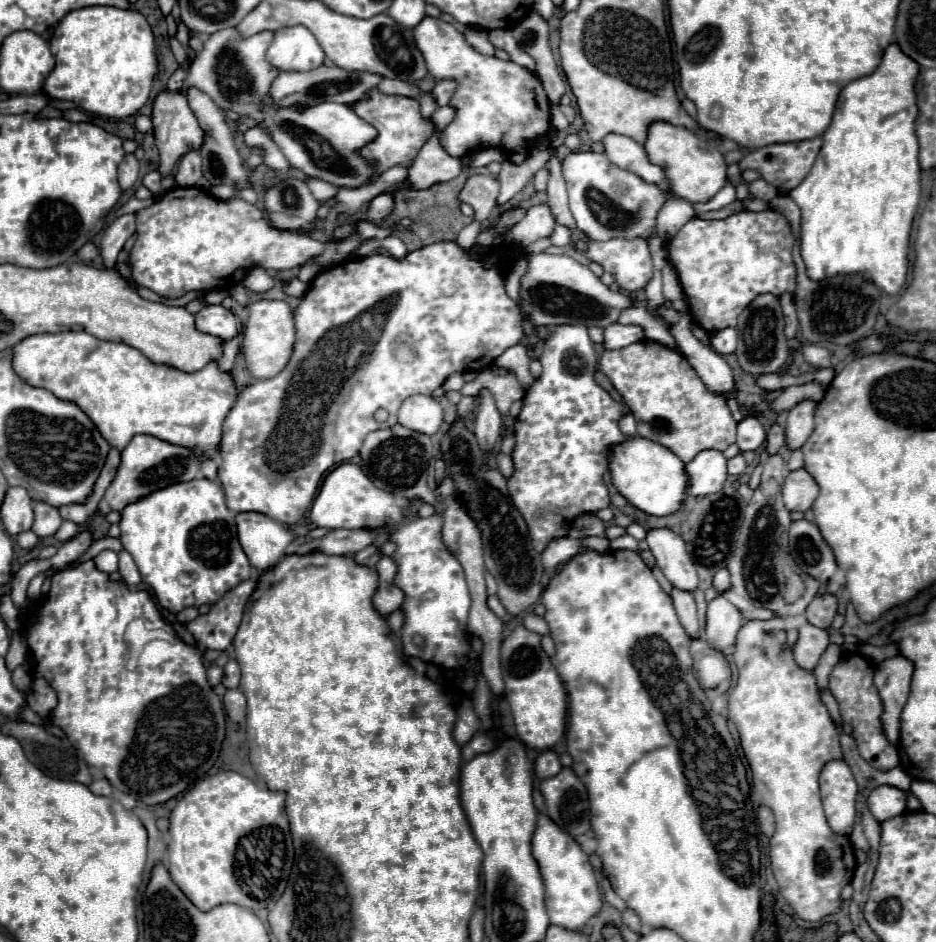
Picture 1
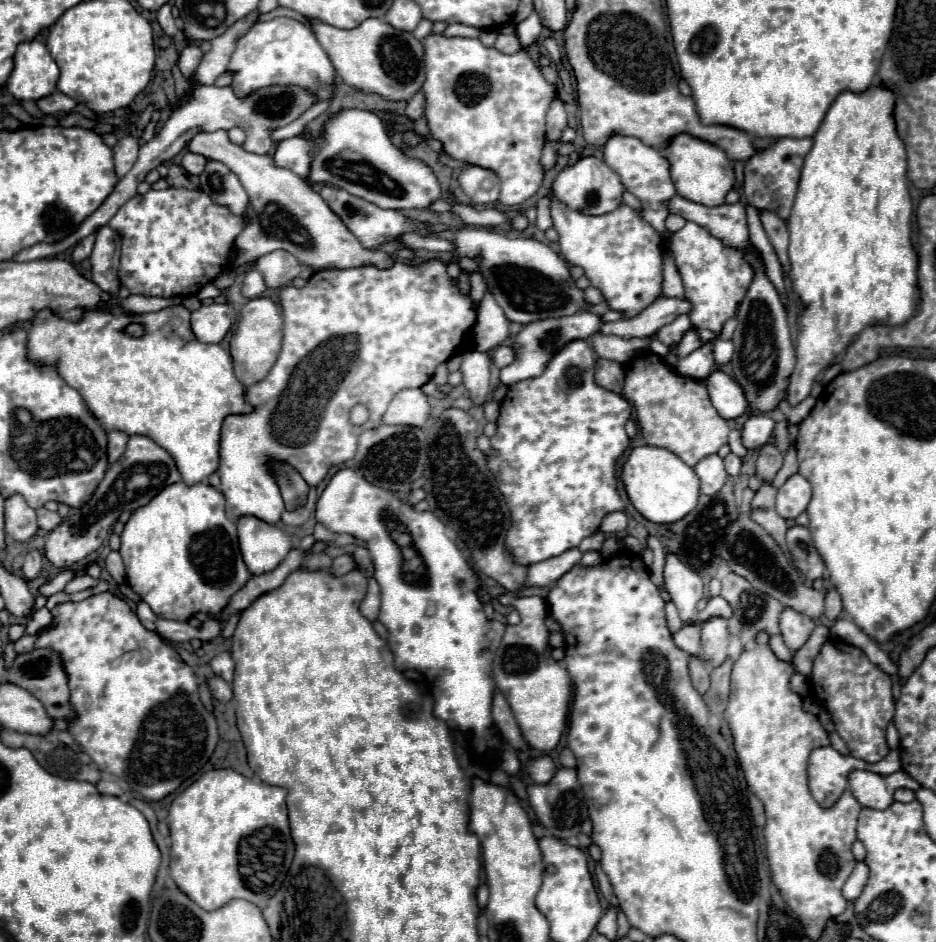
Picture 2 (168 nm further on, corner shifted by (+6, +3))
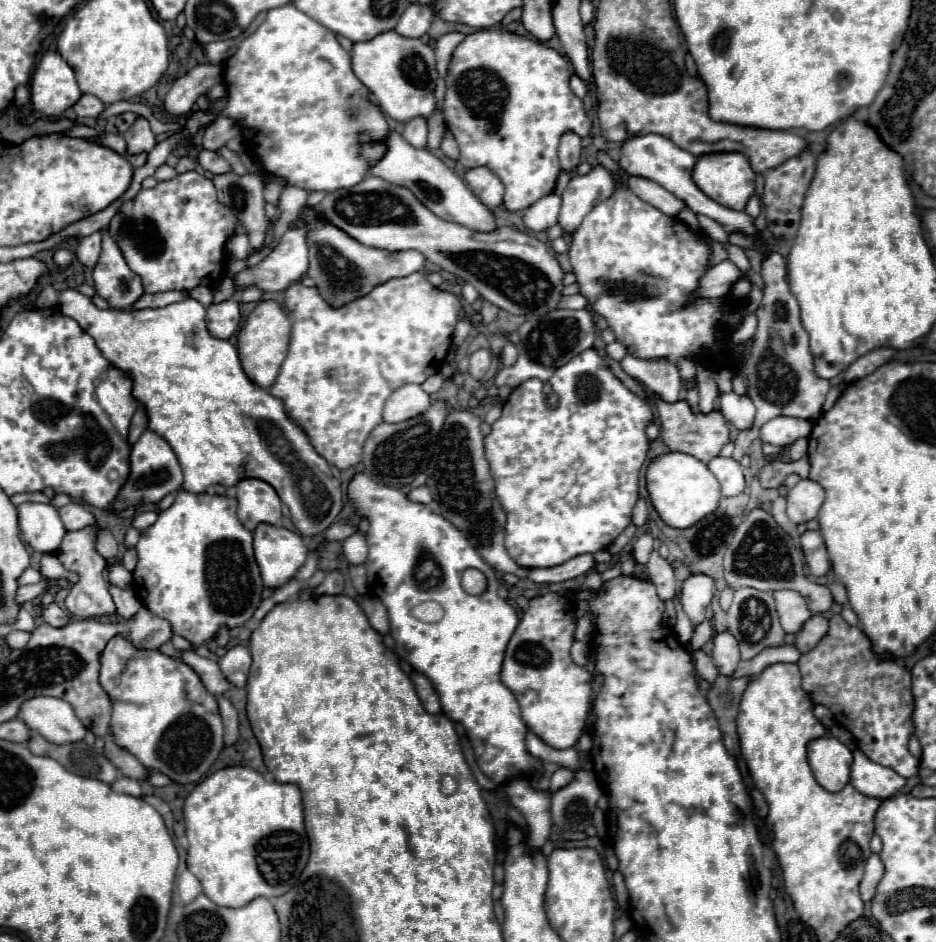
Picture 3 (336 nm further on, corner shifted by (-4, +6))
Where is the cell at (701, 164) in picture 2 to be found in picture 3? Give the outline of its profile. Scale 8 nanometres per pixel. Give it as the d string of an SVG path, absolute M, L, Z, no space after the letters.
M714 153L700 157L694 167L694 183L714 201L718 201L724 207L742 211L748 203L748 199L754 195L754 177L756 173L750 167L750 161L742 153Z

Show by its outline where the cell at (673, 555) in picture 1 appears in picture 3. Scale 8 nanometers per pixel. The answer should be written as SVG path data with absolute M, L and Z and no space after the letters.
M694 575L684 581L680 601L694 627L706 619L706 607L710 605L712 595L714 595L714 581L710 577Z

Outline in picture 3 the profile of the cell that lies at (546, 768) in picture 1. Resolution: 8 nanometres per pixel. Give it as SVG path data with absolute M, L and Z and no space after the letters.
M560 767L560 769L552 775L552 779L550 779L550 791L558 791L558 789L562 789L564 785L568 785L568 783L572 781L572 777L574 777L574 771Z

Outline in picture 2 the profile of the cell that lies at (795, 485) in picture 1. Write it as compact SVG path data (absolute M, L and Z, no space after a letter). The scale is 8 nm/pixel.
M800 474L790 476L776 496L776 512L784 518L796 518L802 514L812 498L812 486Z

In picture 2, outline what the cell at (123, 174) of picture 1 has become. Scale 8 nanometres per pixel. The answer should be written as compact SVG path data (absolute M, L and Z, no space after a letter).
M124 136L118 140L118 144L112 150L114 150L116 176L122 178L122 176L126 176L126 172L134 166L134 162L138 158L138 140L132 136Z

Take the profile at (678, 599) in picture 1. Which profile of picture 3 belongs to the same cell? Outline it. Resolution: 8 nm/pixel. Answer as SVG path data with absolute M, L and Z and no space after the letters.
M696 651L694 653L694 667L696 667L696 671L698 671L698 675L702 677L702 679L706 679L708 683L714 683L716 681L716 677L718 677L718 669L716 669L716 665L712 663L712 659L710 659L710 655L706 655L704 651Z

